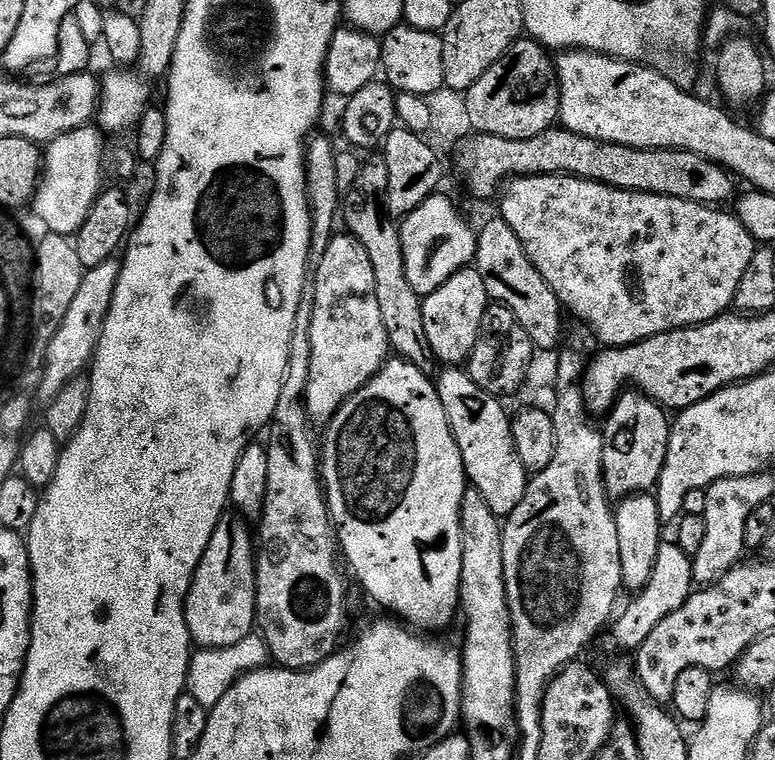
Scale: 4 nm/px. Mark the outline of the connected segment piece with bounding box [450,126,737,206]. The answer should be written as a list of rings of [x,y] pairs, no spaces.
[[[554,126],[538,134],[538,138],[525,140],[498,138],[494,134],[472,132],[471,135],[456,142],[450,153],[457,174],[464,179],[465,186],[480,200],[488,200],[492,195],[495,197],[505,182],[517,176],[557,174],[597,180],[600,184],[621,188],[627,192],[649,192],[709,206],[727,205],[724,203],[728,199],[731,201],[737,195],[737,181],[728,169],[693,152],[683,152],[681,148],[618,146],[568,132],[562,126]]]

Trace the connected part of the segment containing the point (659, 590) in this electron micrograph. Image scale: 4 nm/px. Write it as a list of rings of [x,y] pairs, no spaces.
[[[662,542],[658,546],[658,558],[654,562],[650,582],[645,588],[641,588],[635,593],[636,604],[626,605],[624,613],[622,613],[622,608],[611,625],[613,642],[620,648],[629,648],[629,650],[640,648],[642,642],[646,642],[646,638],[650,638],[650,630],[654,630],[654,626],[658,626],[658,622],[662,622],[662,618],[674,614],[674,610],[681,608],[693,591],[692,557],[687,556],[674,542]]]

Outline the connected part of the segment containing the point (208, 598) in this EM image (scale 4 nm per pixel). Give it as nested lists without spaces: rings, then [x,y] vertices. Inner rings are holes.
[[[225,514],[218,522],[208,543],[202,562],[192,575],[192,585],[188,597],[184,599],[184,617],[193,645],[200,648],[225,648],[242,642],[242,638],[253,635],[256,622],[256,564],[254,551],[254,532],[248,529],[249,521],[236,514]]]

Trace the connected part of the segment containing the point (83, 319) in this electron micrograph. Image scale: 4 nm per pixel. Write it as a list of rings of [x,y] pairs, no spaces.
[[[113,258],[85,271],[82,286],[78,286],[78,294],[74,297],[66,318],[62,318],[62,326],[58,326],[58,334],[54,334],[50,342],[44,359],[44,370],[38,376],[41,405],[47,406],[60,393],[62,386],[66,386],[91,365],[112,305],[114,290],[118,286],[120,265],[121,261]]]

